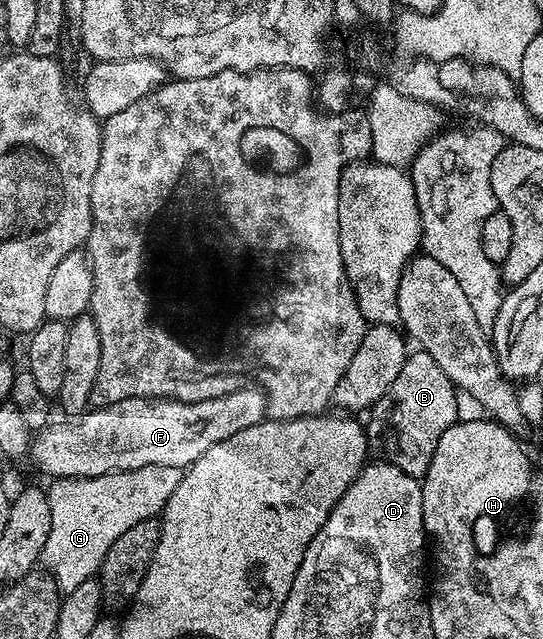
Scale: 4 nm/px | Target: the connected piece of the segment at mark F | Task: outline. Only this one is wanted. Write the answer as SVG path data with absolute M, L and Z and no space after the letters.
M247 385L251 387L239 387L236 391L231 391L228 395L219 395L208 397L205 399L198 399L196 403L185 403L177 399L122 399L116 403L111 403L108 407L95 407L88 410L86 413L80 414L74 421L67 421L71 423L55 423L42 428L38 432L39 435L30 440L29 458L44 471L45 474L51 475L55 479L96 479L102 475L111 475L115 471L132 471L133 469L141 469L145 465L165 465L166 467L178 467L186 469L191 464L197 461L197 457L201 457L201 453L205 453L205 449L213 449L213 445L217 445L221 441L225 441L233 433L237 433L241 429L249 429L249 425L257 425L264 422L267 415L267 397L262 390L255 385Z

